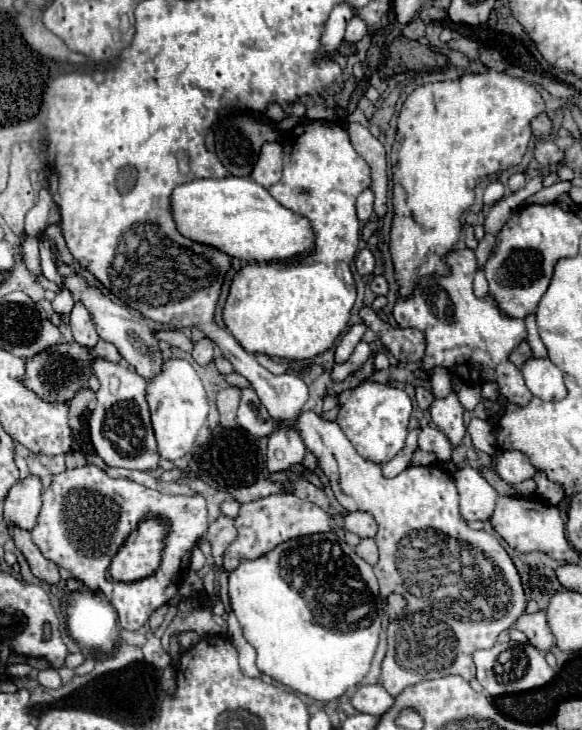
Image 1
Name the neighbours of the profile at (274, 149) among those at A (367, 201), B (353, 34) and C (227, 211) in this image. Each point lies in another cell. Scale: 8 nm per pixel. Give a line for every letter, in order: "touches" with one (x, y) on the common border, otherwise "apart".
A: apart
B: apart
C: touches (258, 183)

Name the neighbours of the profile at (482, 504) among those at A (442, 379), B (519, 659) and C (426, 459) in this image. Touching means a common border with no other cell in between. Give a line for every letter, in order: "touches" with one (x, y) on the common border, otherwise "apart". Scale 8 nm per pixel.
A: apart
B: apart
C: apart

